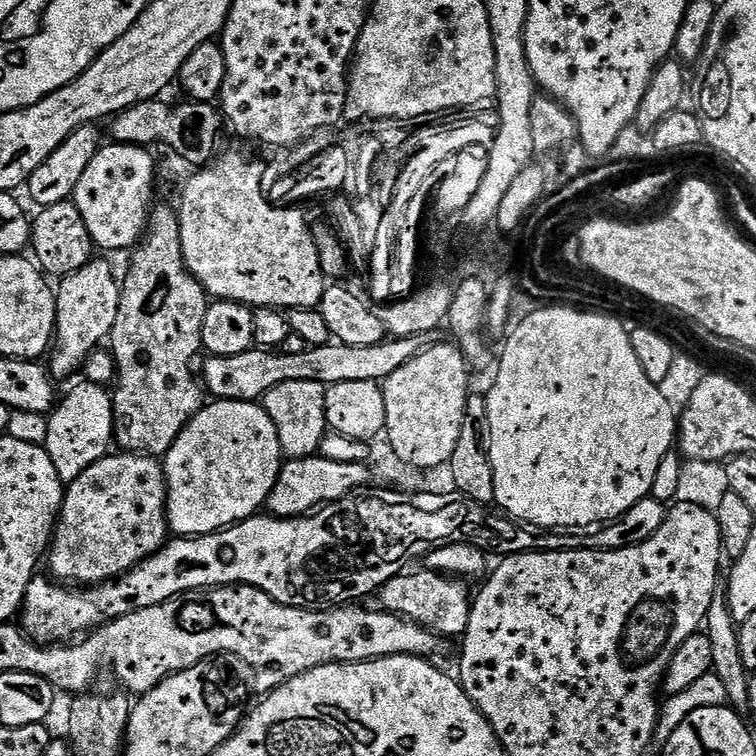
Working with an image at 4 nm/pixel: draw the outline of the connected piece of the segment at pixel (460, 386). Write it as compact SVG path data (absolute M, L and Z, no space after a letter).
M455 343L436 344L433 348L425 347L402 370L394 370L390 378L383 381L382 387L386 398L386 437L392 443L395 459L409 463L414 468L426 469L442 467L452 459L458 438L462 434L464 415L468 413L468 372L470 365L463 352Z

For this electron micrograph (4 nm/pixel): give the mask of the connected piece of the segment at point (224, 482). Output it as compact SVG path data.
M221 400L209 403L201 408L200 413L185 426L182 434L174 442L174 446L163 457L164 474L168 478L168 525L177 537L209 536L211 532L220 532L224 528L230 528L234 524L240 524L244 520L257 515L267 505L268 495L274 490L274 486L280 477L282 467L282 453L279 440L279 430L272 421L270 414L259 403L251 400Z

